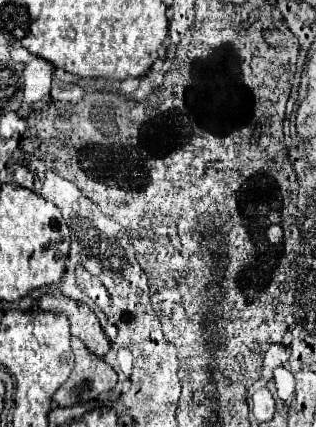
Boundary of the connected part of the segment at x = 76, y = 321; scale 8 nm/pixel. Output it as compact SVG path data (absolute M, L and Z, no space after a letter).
M46 293L38 299L38 307L64 313L70 321L72 335L80 337L94 355L104 357L108 353L110 339L104 335L96 313L86 303L78 303L62 293Z

